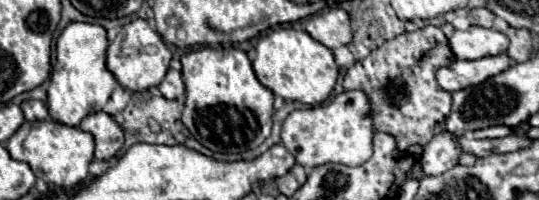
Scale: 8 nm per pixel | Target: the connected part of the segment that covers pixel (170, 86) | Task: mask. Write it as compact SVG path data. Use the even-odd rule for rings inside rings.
M168 70L166 78L164 78L162 84L158 86L158 90L162 92L164 98L182 102L182 100L184 100L184 82L182 82L180 72L176 72L176 70Z

